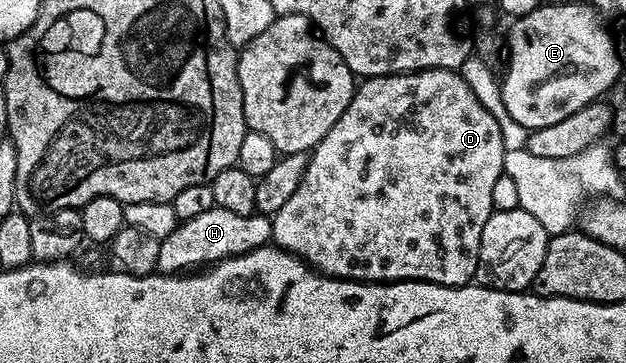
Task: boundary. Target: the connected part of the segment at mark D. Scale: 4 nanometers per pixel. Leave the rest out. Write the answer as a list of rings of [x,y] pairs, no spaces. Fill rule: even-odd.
[[[431,69],[430,71],[408,71],[402,75],[371,75],[362,78],[356,84],[351,101],[347,105],[347,109],[343,109],[343,117],[339,117],[339,121],[335,121],[335,125],[331,125],[327,137],[323,137],[323,141],[319,141],[319,145],[308,152],[305,172],[303,173],[303,181],[299,181],[299,189],[295,189],[295,193],[291,193],[291,197],[283,204],[283,209],[279,209],[271,217],[273,220],[273,238],[272,242],[280,247],[282,251],[288,251],[290,255],[296,255],[308,263],[315,271],[321,272],[322,275],[330,275],[332,279],[351,279],[354,283],[434,283],[440,287],[467,287],[474,282],[477,274],[477,262],[479,261],[479,245],[483,237],[483,225],[487,225],[489,218],[493,216],[493,202],[491,201],[491,192],[495,186],[495,181],[499,181],[499,177],[505,173],[505,147],[503,143],[503,135],[500,133],[499,121],[495,119],[479,103],[475,94],[468,88],[466,81],[457,71],[444,71],[443,69]]]

